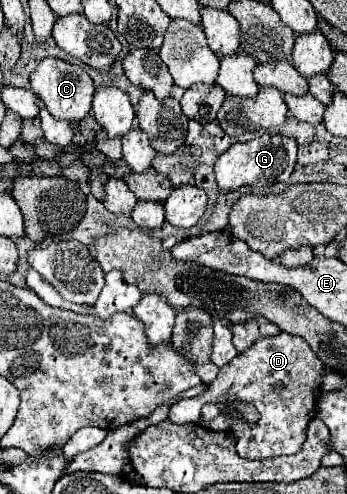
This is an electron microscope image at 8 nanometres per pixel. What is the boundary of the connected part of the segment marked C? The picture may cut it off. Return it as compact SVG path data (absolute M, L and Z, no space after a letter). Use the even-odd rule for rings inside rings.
M42 58L38 62L36 70L30 74L30 88L38 94L38 98L46 104L48 112L54 118L68 120L68 122L78 122L82 120L92 106L92 94L94 94L94 82L92 78L76 64L68 64L60 58Z

